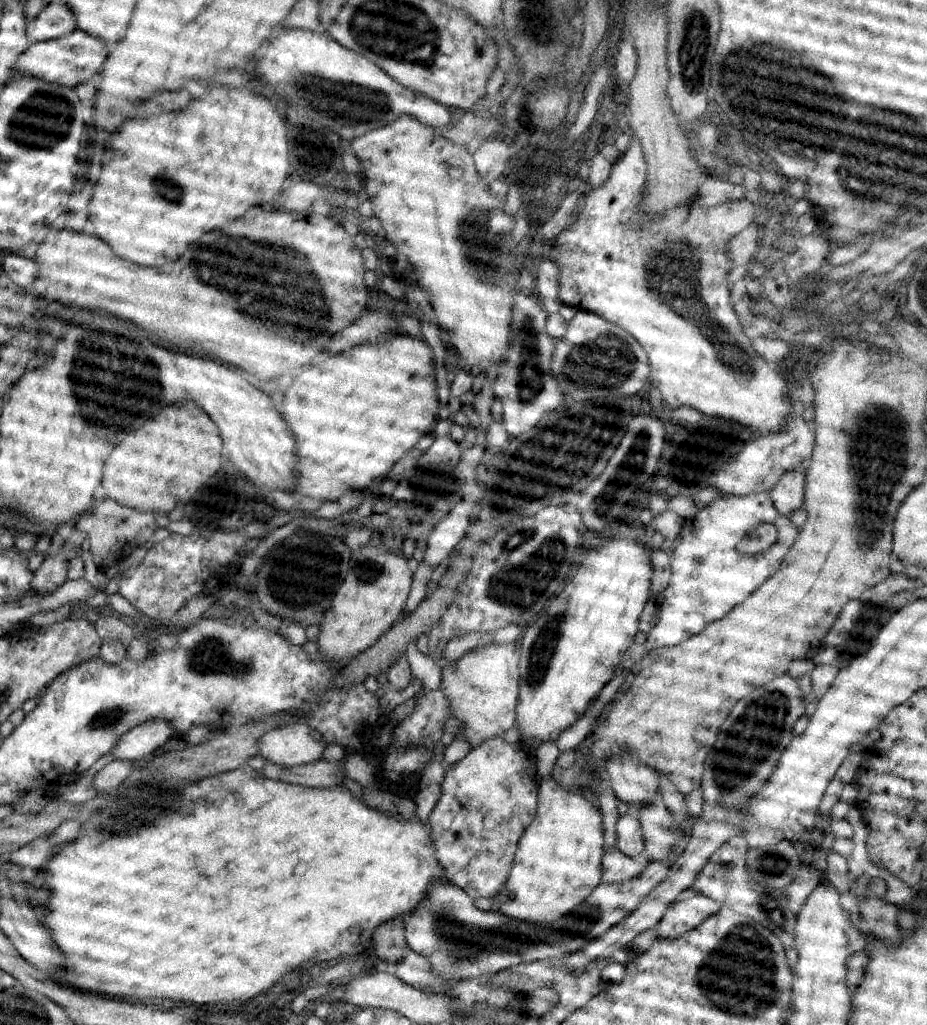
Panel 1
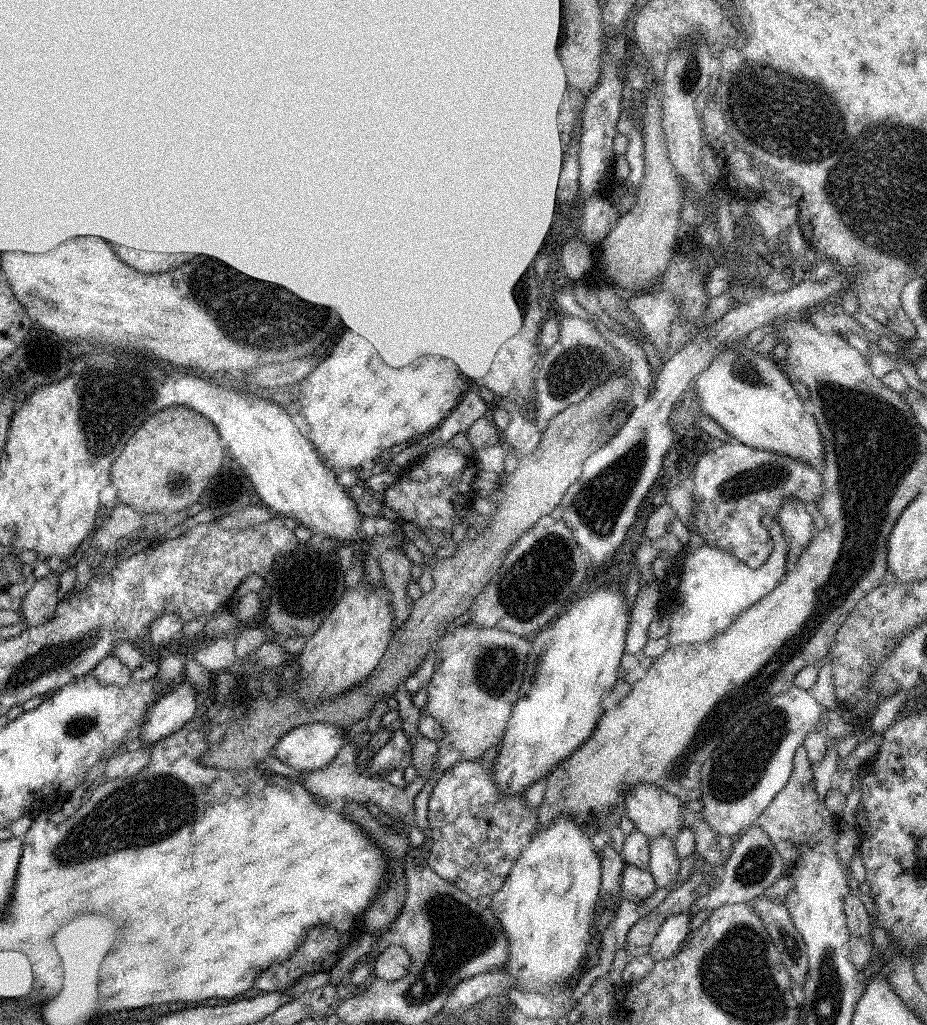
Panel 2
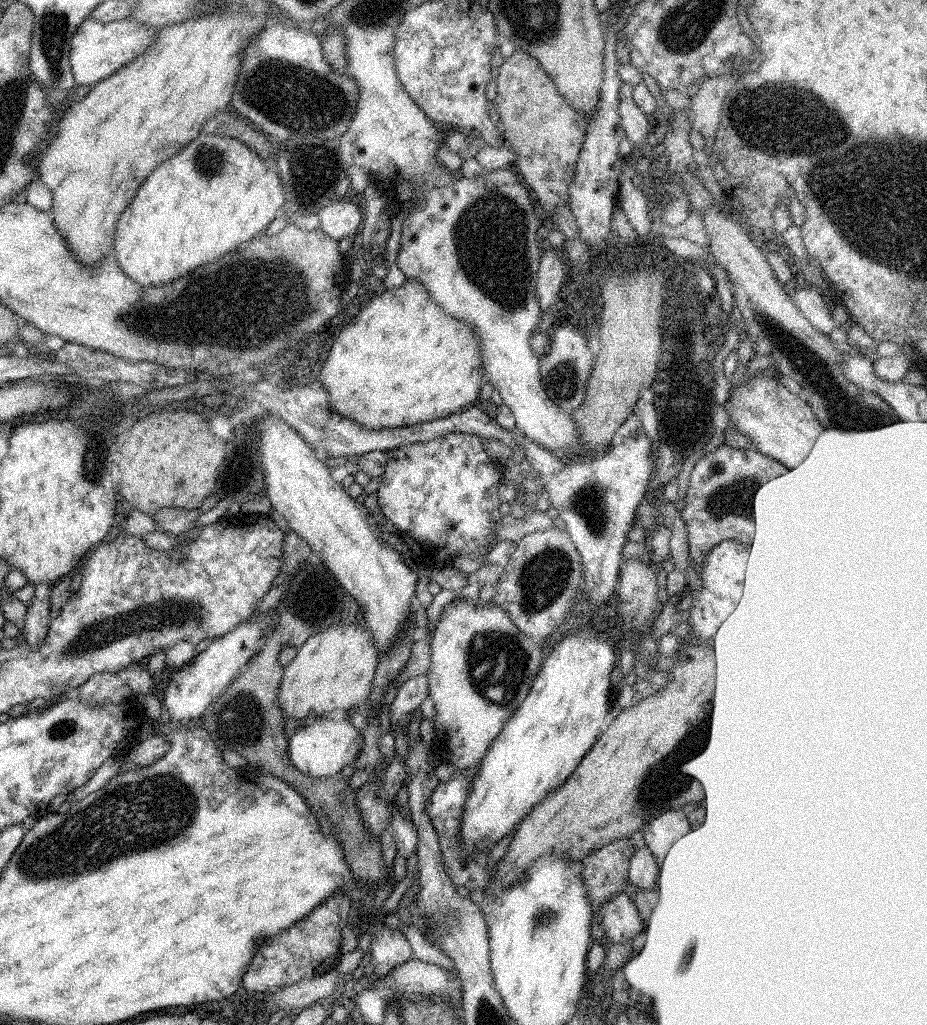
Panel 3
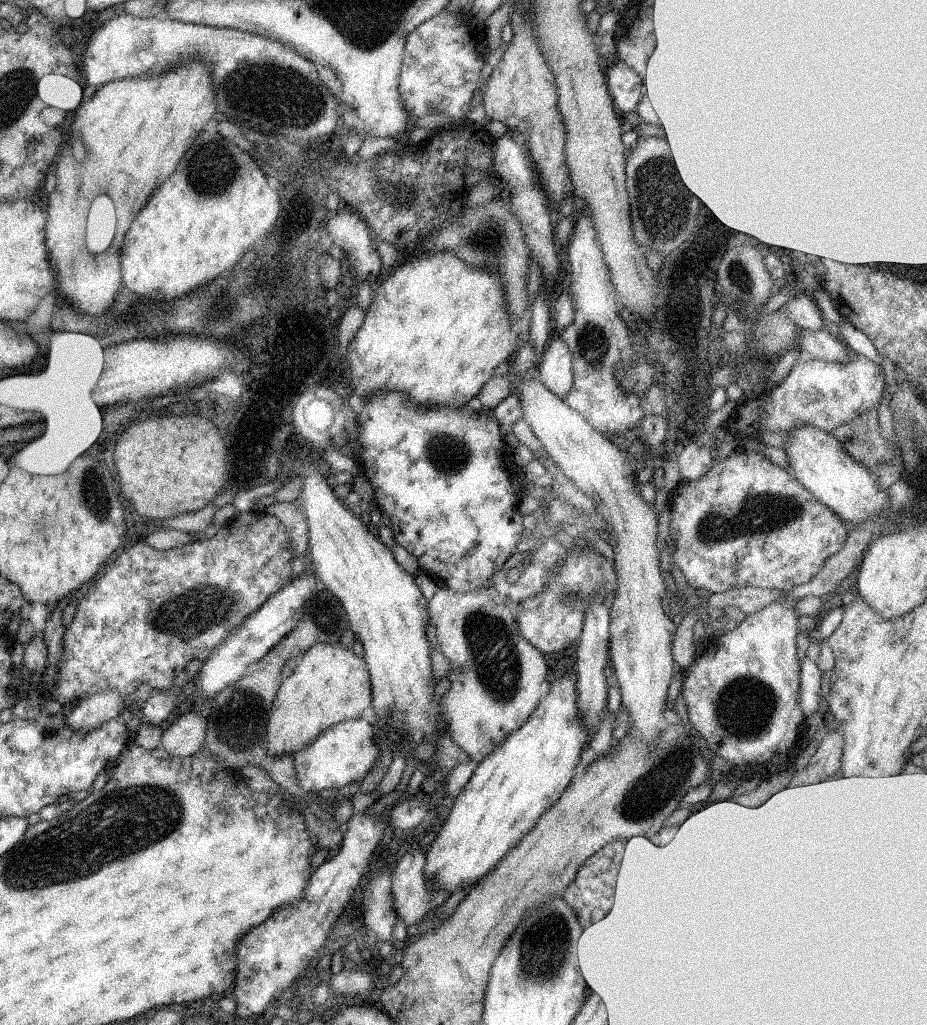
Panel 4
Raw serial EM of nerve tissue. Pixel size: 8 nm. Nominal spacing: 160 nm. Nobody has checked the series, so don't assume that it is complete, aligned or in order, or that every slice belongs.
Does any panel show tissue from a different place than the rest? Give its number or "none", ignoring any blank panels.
none

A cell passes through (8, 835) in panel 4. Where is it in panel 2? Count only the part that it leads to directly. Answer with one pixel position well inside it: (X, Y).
(1, 858)

